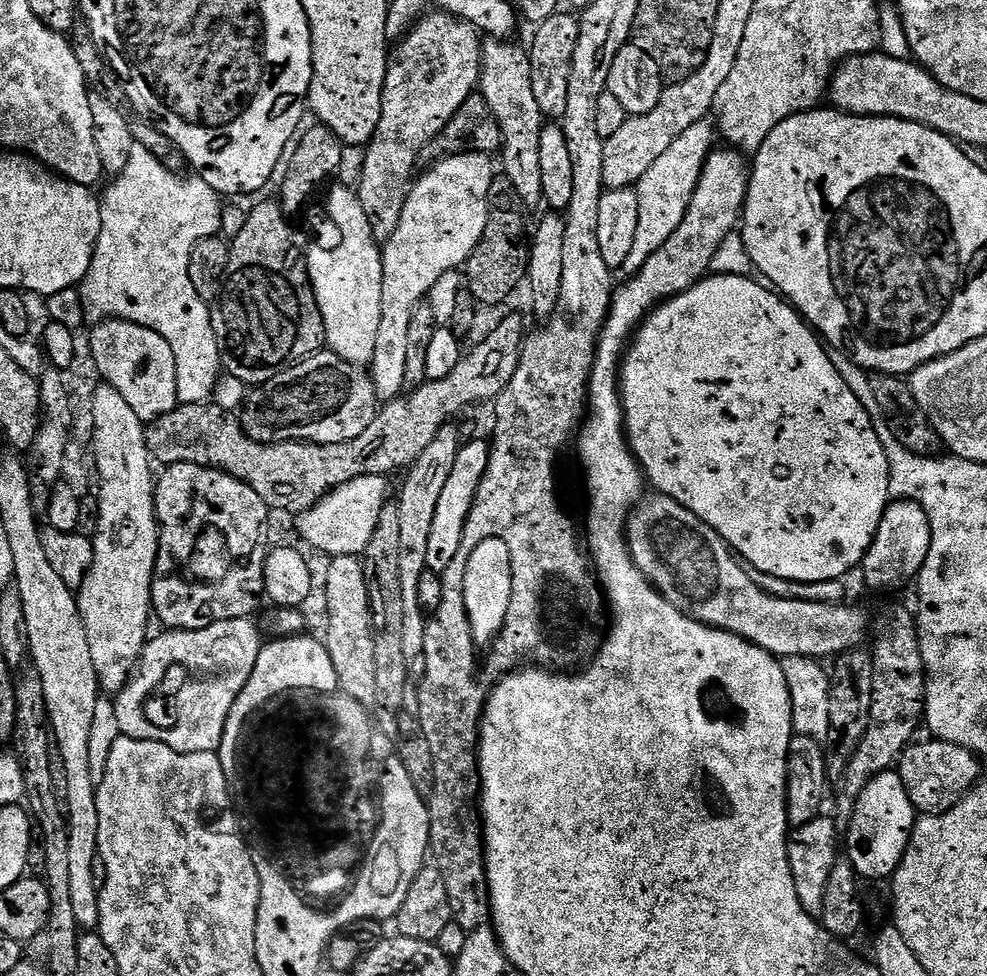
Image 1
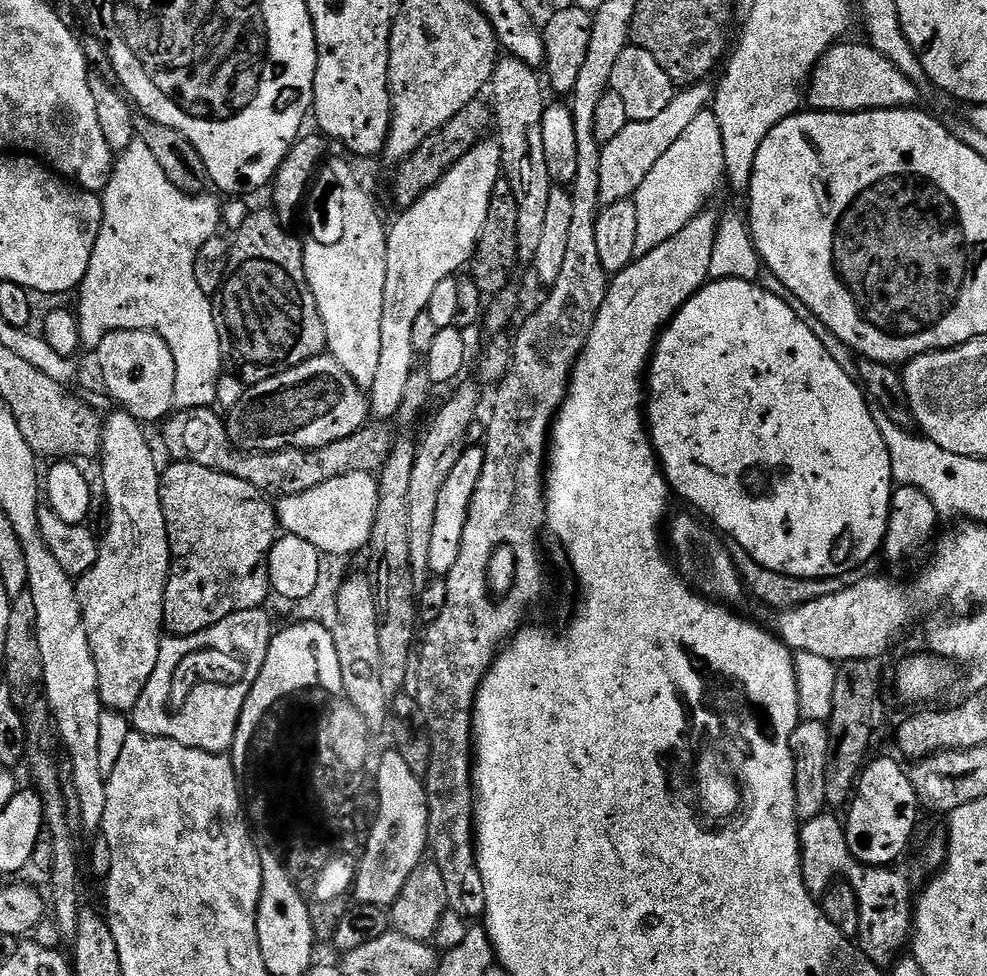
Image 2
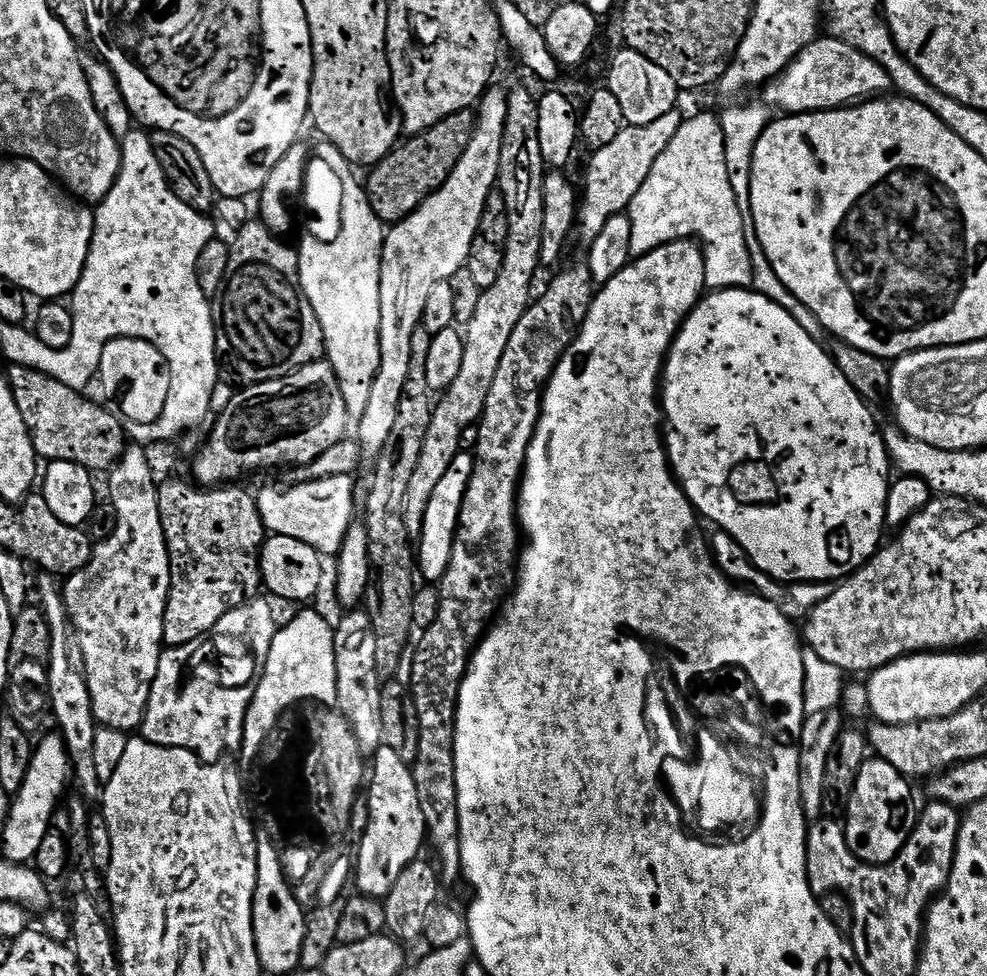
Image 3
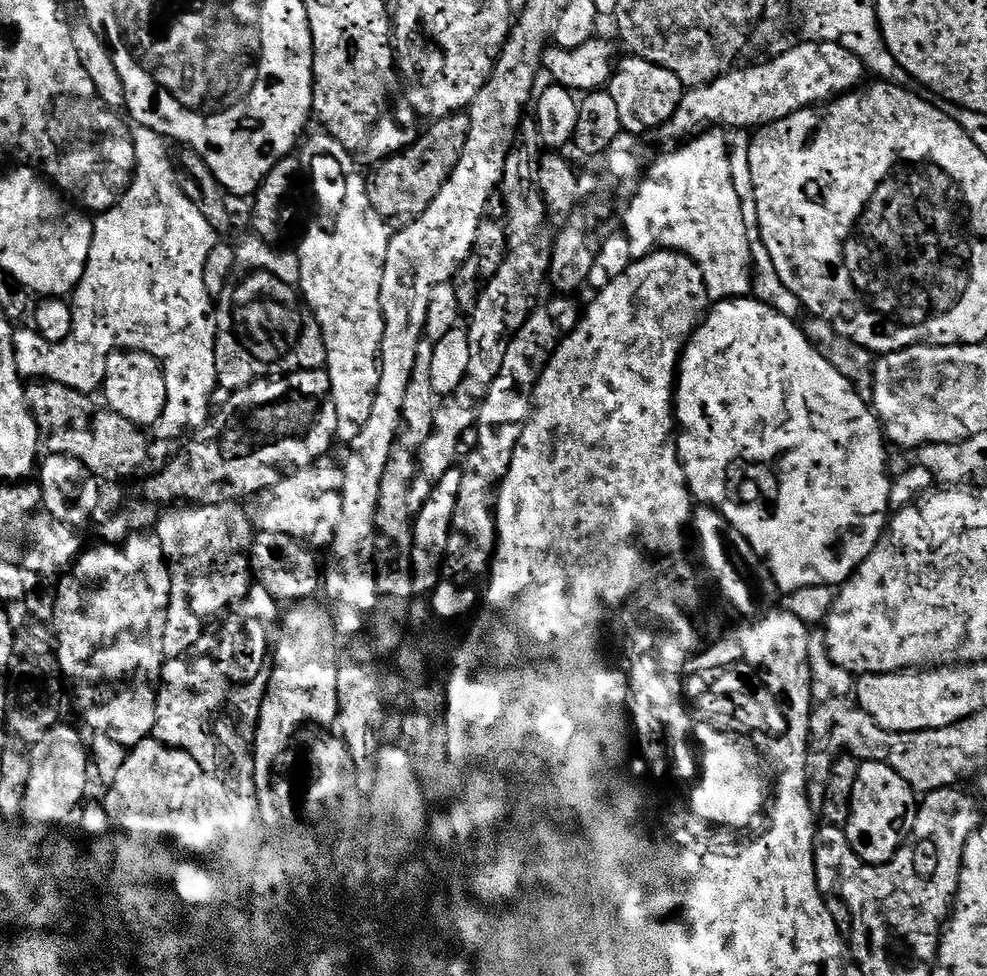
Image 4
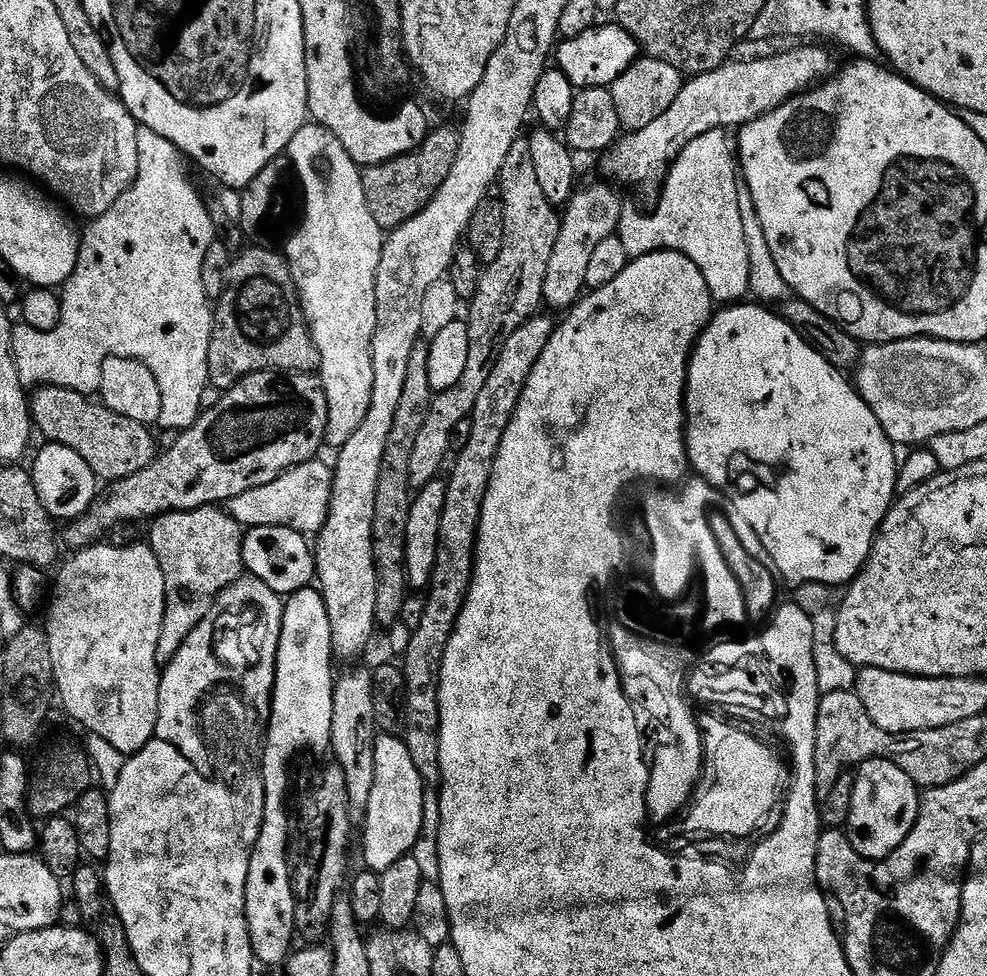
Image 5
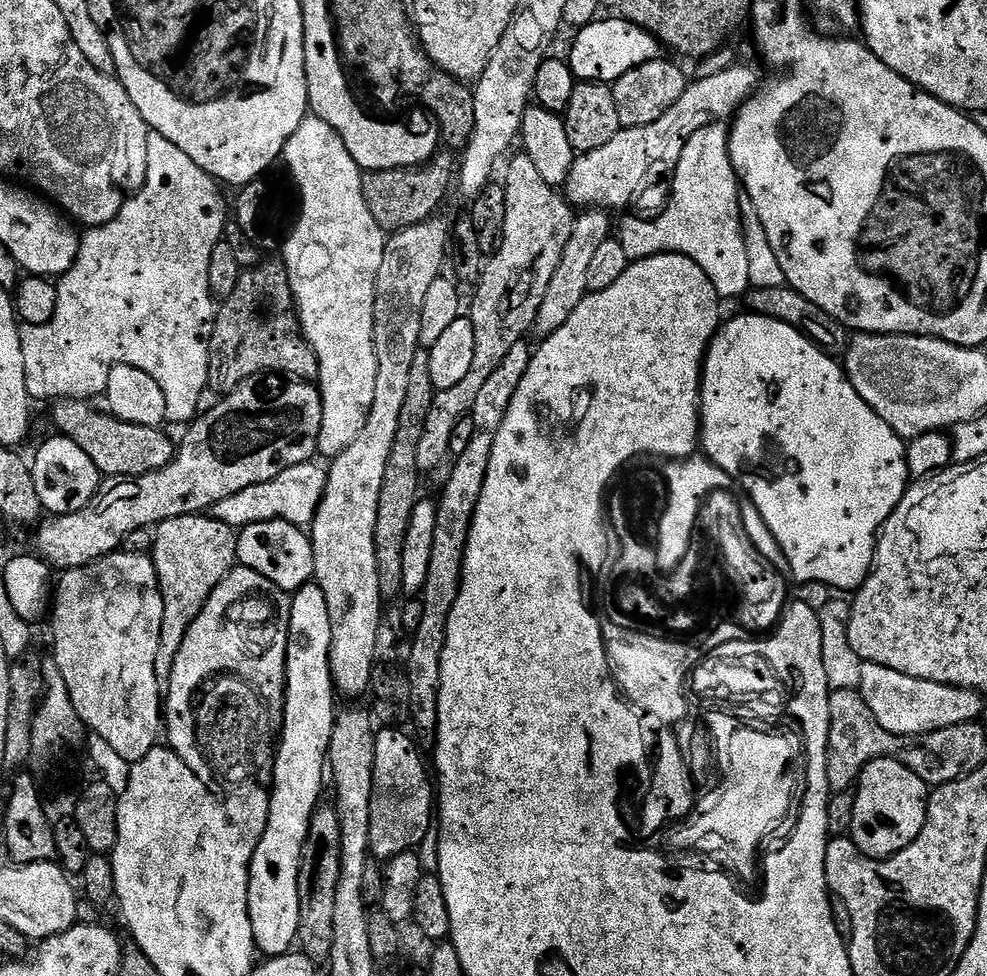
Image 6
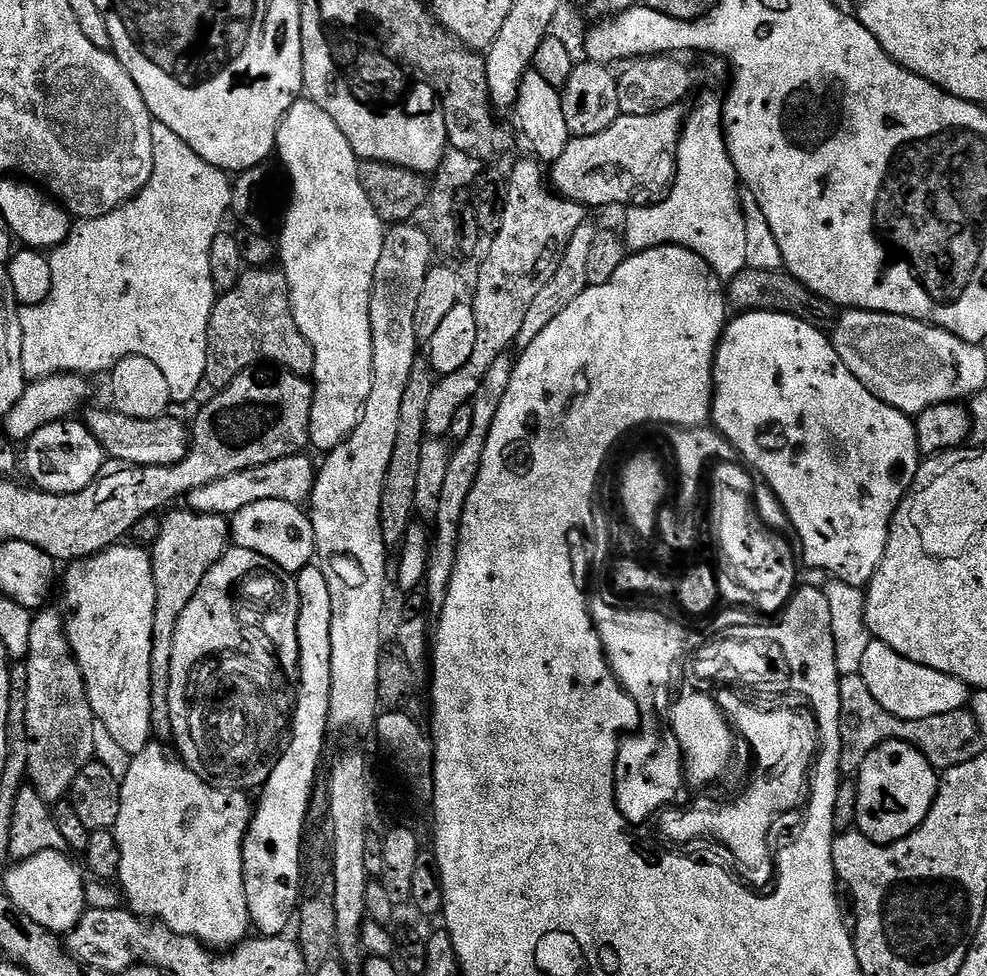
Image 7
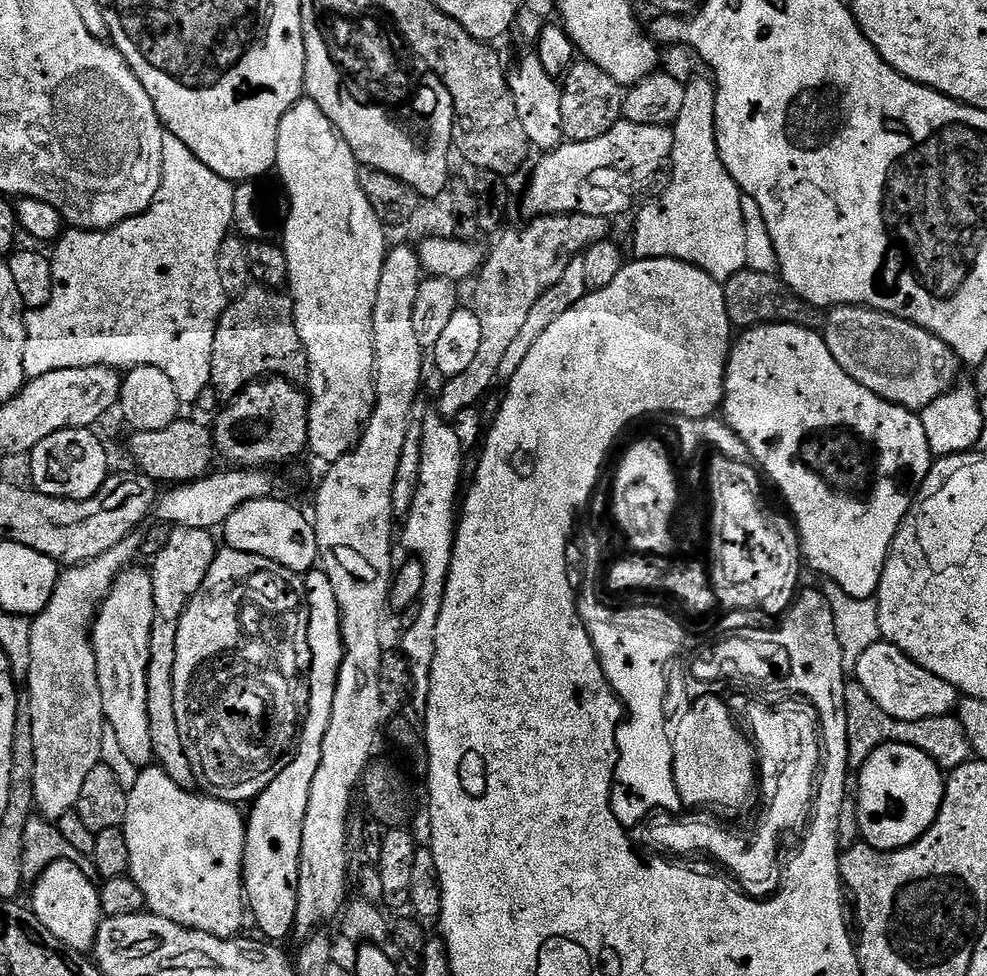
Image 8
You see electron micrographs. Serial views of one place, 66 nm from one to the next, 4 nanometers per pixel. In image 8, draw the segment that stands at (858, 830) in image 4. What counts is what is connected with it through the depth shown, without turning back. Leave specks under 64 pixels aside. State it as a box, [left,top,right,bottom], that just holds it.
[854,743,946,852]

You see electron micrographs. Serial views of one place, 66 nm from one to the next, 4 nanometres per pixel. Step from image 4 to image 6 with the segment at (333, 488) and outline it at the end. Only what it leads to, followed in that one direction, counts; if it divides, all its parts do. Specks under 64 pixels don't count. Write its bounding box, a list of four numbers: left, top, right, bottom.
[210,461,327,530]

